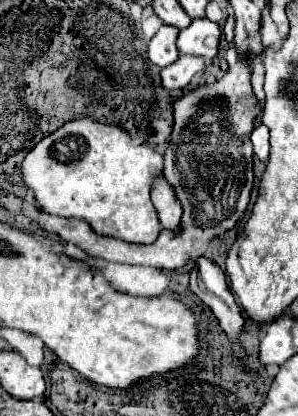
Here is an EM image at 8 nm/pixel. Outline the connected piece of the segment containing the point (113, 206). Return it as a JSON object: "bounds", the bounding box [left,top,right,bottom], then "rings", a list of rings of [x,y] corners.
{"bounds":[21,118,163,244],"rings":[[[91,118],[67,122],[27,154],[21,172],[23,182],[35,192],[47,214],[83,218],[95,232],[135,244],[151,244],[163,230],[151,202],[151,188],[163,174],[163,156],[147,144],[135,144],[115,124],[101,124]]]}

